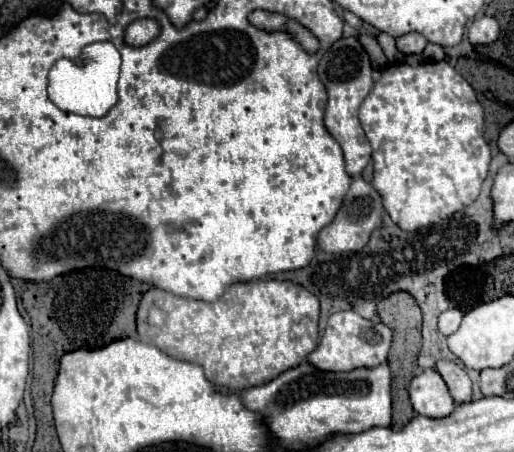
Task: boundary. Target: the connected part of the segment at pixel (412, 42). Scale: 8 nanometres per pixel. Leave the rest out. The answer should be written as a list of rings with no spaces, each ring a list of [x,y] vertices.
[[[409,32],[397,40],[397,48],[403,54],[421,54],[425,50],[425,46],[427,46],[427,38],[417,32]]]

